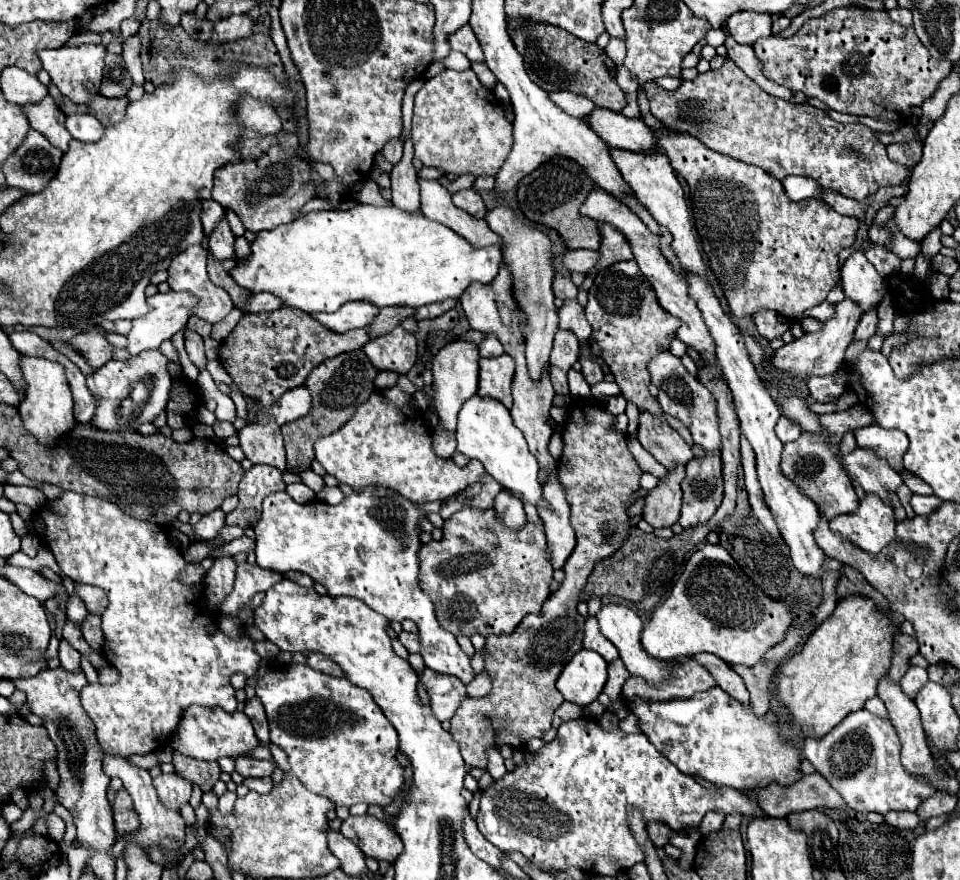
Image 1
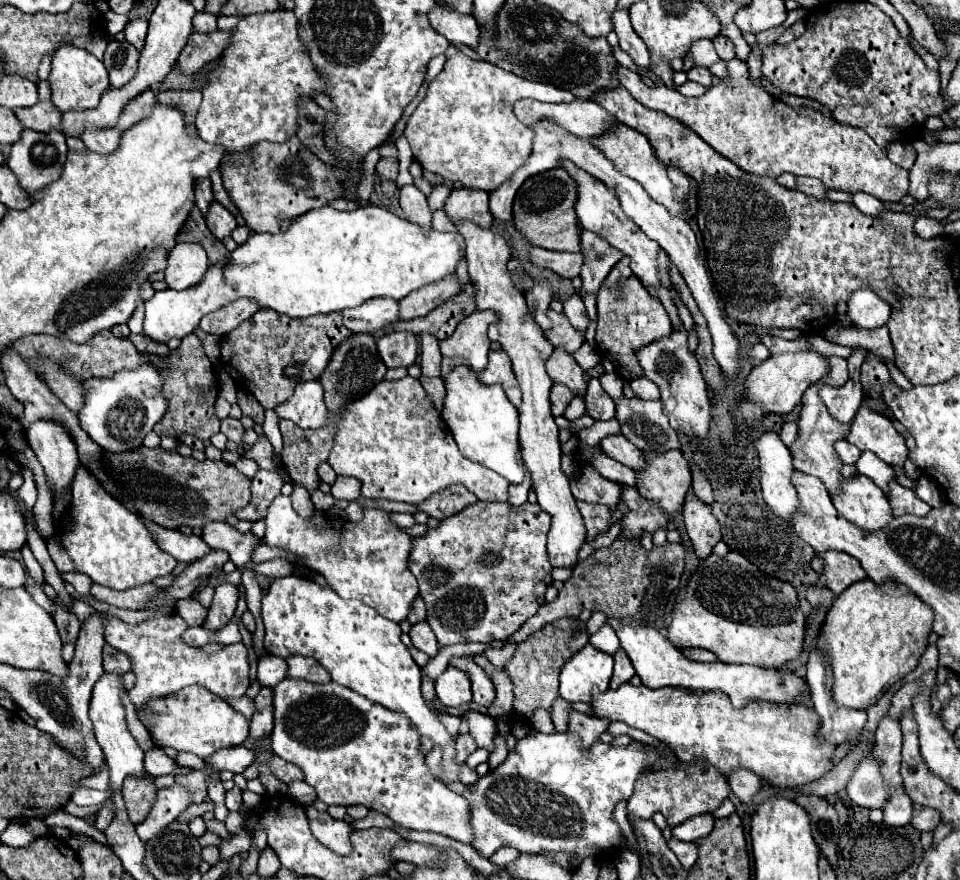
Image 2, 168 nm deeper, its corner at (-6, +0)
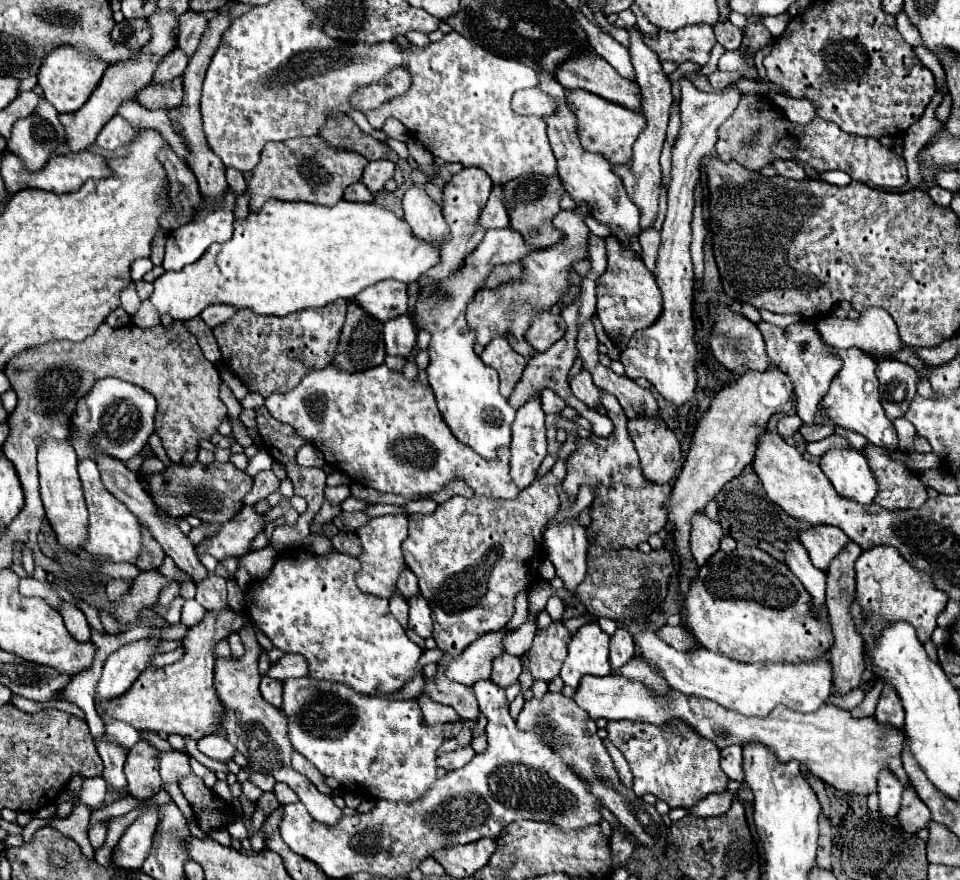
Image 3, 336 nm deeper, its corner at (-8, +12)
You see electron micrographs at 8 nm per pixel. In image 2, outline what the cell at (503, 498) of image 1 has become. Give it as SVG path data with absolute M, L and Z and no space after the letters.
M524 481L520 485L510 485L508 489L508 503L510 505L524 505L528 501L528 491L530 491L532 483L530 481Z

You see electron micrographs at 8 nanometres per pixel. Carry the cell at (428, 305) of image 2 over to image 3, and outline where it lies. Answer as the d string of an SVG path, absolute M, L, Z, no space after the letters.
M466 167L460 173L456 173L450 183L446 183L446 187L444 187L444 203L442 203L442 215L444 215L448 227L450 227L452 239L440 249L440 263L436 267L432 267L418 281L420 287L428 285L428 277L432 277L434 281L442 281L450 273L458 271L462 267L462 259L468 253L472 253L476 249L476 245L482 241L484 229L478 229L478 217L480 217L480 211L484 209L484 205L488 201L490 191L492 191L492 181L490 181L488 173L482 171L482 169L478 169L478 167Z

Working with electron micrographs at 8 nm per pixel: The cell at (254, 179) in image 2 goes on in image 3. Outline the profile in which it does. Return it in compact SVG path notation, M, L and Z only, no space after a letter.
M296 137L294 141L270 143L262 151L262 159L248 181L250 207L260 209L268 199L334 205L342 199L348 185L360 181L366 163L368 161L360 153L332 147L322 137Z

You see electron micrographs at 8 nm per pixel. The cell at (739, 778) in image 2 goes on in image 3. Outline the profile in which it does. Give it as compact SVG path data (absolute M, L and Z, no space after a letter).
M730 745L720 749L720 765L724 769L724 773L734 779L734 781L744 781L744 773L742 773L742 747L740 745Z

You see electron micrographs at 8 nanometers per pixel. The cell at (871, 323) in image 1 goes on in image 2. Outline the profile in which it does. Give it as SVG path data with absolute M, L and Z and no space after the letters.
M854 347L848 357L848 369L850 369L848 383L842 387L820 387L818 391L824 405L828 407L832 417L836 417L836 421L842 421L842 423L852 421L856 411L862 405L864 393L860 385L860 367L864 363L864 357L866 357L866 349Z

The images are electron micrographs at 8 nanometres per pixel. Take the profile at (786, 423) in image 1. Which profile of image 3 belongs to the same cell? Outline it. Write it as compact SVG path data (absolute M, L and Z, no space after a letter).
M784 415L780 421L778 421L778 433L788 439L792 437L798 429L802 427L802 419L798 415Z

